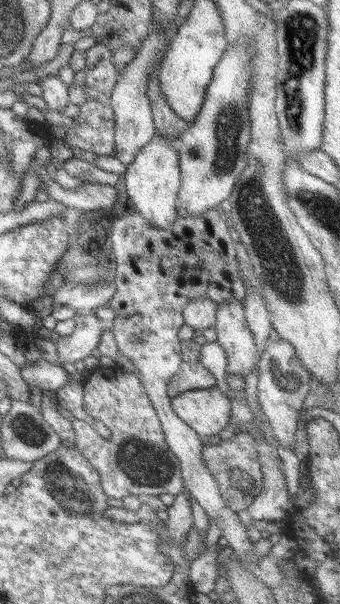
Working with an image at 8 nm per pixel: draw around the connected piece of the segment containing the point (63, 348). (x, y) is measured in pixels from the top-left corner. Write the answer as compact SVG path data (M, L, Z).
M94 312L76 313L72 316L72 319L73 322L75 322L75 325L73 326L71 334L59 337L54 342L54 345L57 348L57 362L55 364L59 364L59 366L63 361L65 361L65 363L73 364L78 360L82 361L85 357L91 355L91 351L97 347L99 334L103 332L106 324L103 320L96 317Z

